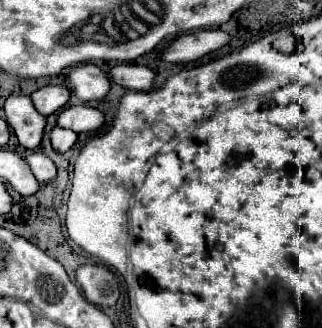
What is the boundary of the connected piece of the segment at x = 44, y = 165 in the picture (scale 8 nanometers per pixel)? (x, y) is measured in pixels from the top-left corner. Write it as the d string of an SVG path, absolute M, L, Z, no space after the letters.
M33 152L31 156L27 156L27 164L31 166L31 170L39 182L49 182L57 174L55 164L43 152Z

